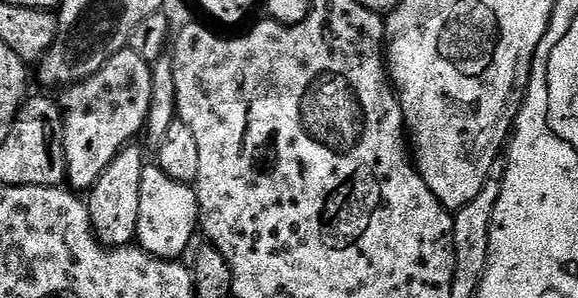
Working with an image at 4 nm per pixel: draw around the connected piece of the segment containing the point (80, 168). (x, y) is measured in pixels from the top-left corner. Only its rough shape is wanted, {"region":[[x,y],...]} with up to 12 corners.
{"region":[[113,54],[62,101],[66,183],[90,190],[147,127],[152,65]]}

